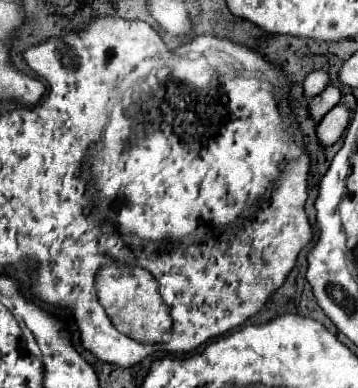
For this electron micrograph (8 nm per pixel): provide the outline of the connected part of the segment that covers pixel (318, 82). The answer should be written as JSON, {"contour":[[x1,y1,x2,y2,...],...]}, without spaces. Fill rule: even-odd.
{"contour":[[311,72,311,74,305,78,303,94,305,94,305,96,309,96,309,98,313,98,313,96,317,96,319,92,323,92,323,90,325,90,327,82,329,82,327,72]]}

